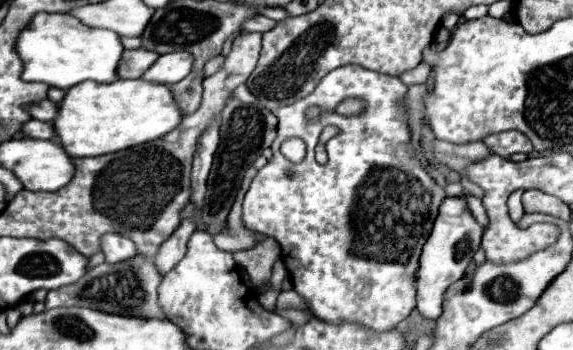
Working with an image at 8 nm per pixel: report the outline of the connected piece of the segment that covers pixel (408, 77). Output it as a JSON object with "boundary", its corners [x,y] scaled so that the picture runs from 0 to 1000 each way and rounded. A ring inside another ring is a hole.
{"boundary":[[[736,177],[721,200],[714,200],[700,211],[696,223],[707,243],[717,246],[721,240],[742,237],[749,211],[750,189]]]}

